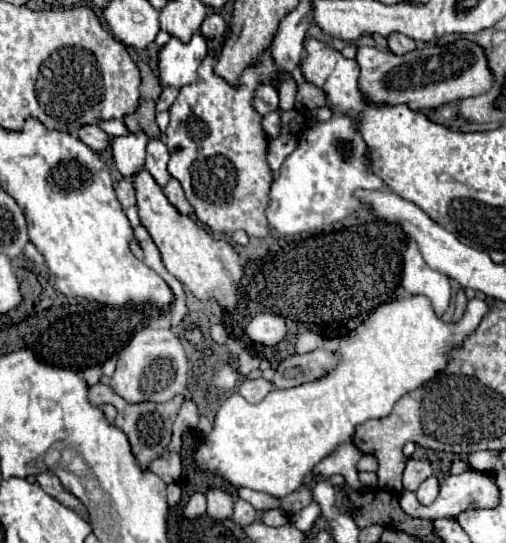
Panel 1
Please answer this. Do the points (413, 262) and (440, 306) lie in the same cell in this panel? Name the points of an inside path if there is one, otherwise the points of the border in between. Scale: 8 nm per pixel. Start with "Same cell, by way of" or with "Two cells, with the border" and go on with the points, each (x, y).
Same cell, by way of (440, 297)

